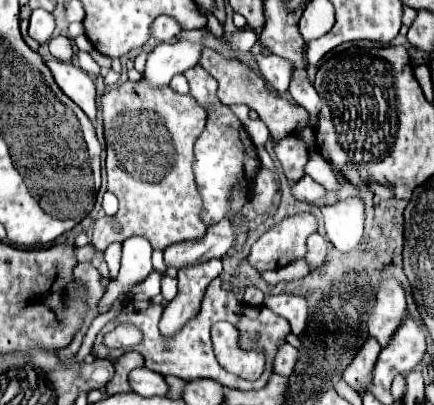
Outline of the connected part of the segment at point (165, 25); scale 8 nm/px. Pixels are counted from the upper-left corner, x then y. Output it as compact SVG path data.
M158 16L150 26L150 36L156 42L174 42L180 30L180 24L172 16Z

